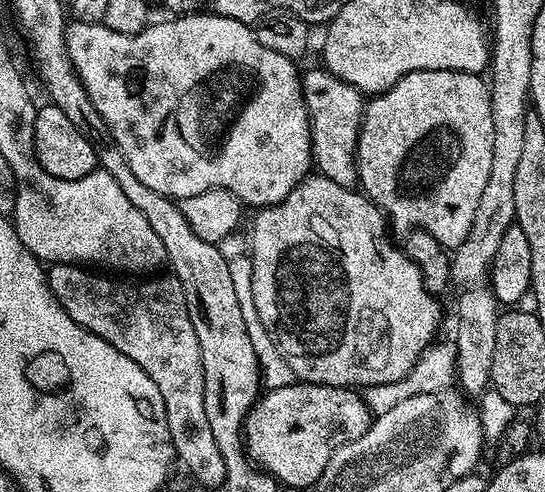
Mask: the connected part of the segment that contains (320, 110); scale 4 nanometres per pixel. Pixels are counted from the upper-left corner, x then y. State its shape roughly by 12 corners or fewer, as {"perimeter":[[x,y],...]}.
{"perimeter":[[326,67],[301,76],[318,175],[359,184],[364,93]]}

